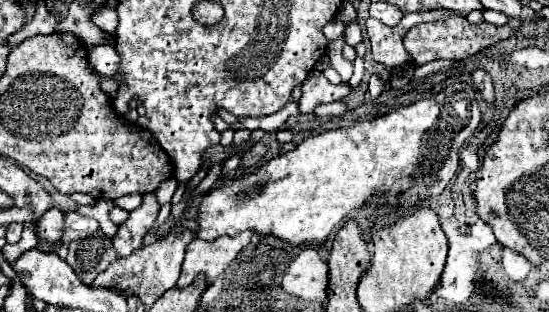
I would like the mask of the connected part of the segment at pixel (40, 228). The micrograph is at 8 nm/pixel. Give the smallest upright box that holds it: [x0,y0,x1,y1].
[37,209,63,243]

